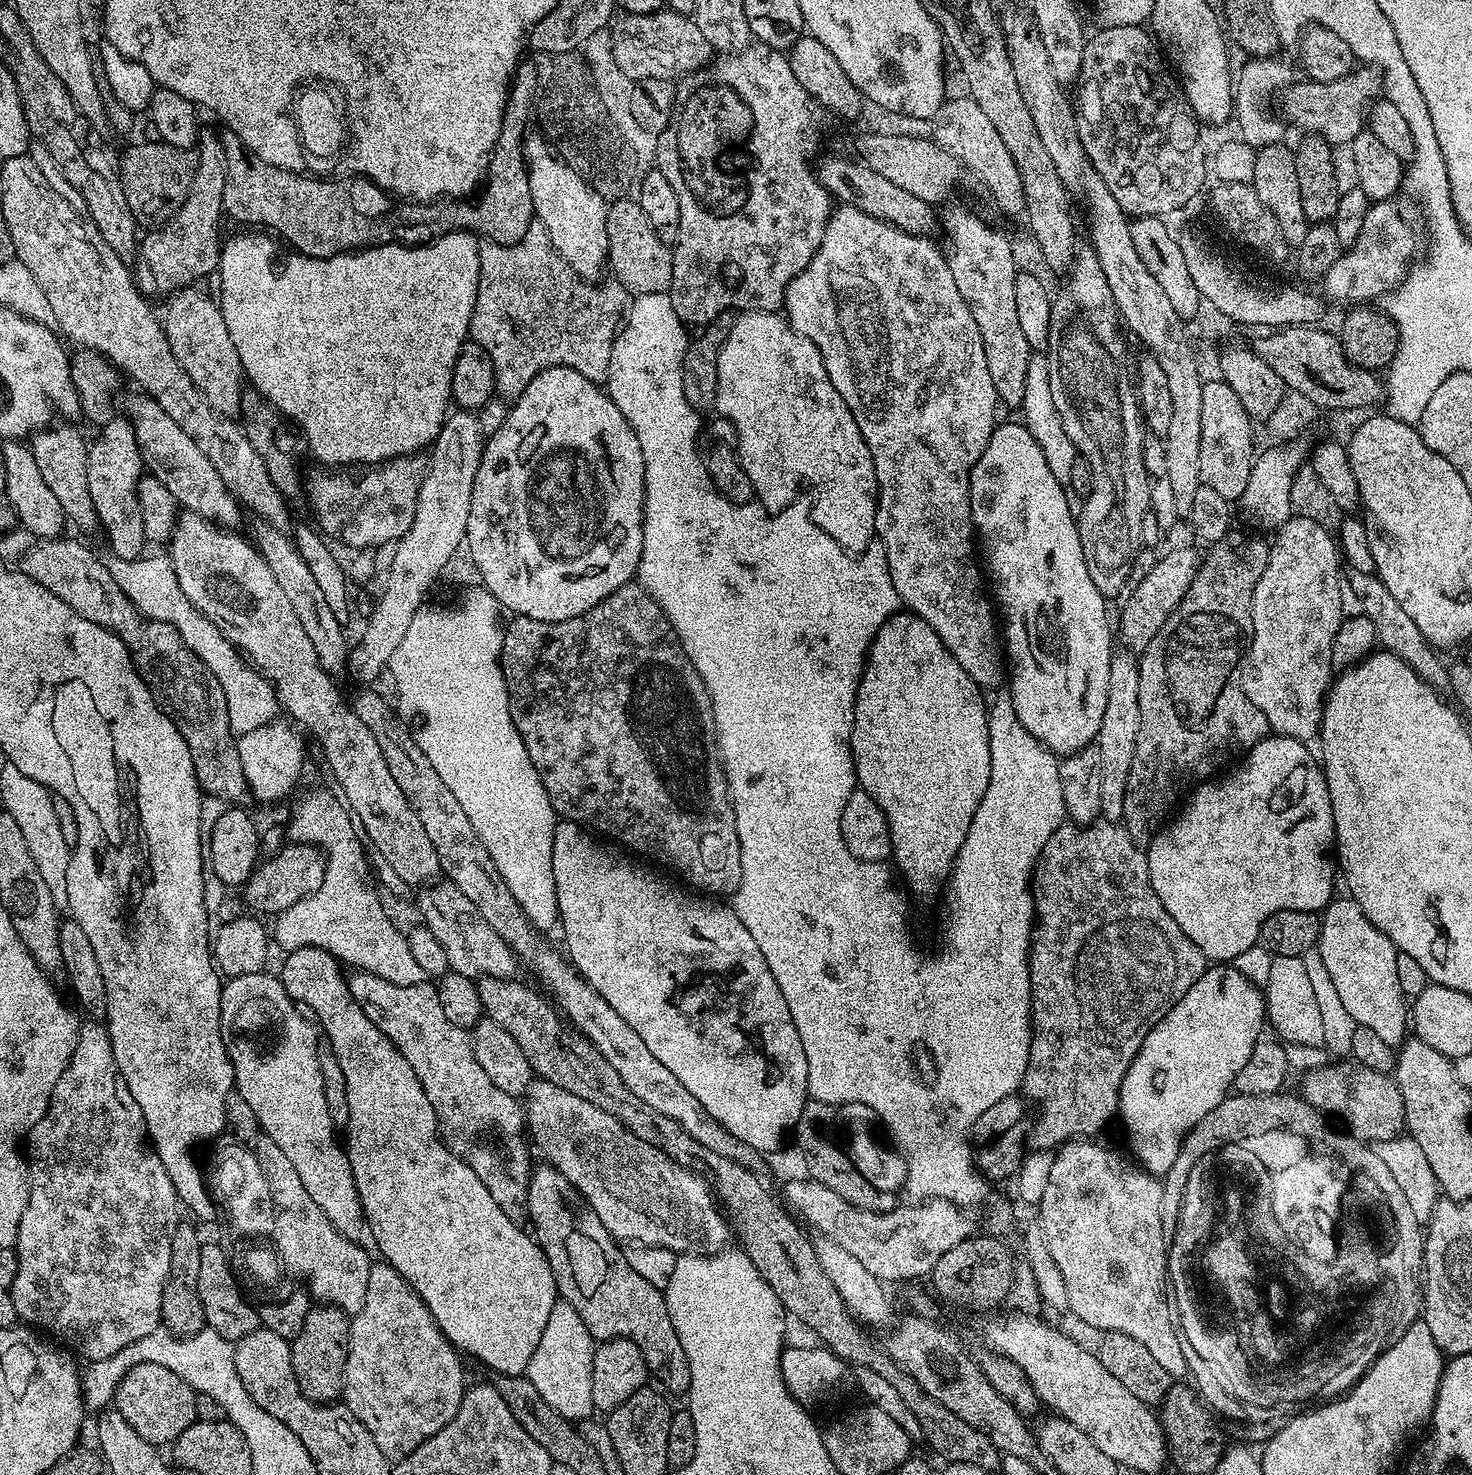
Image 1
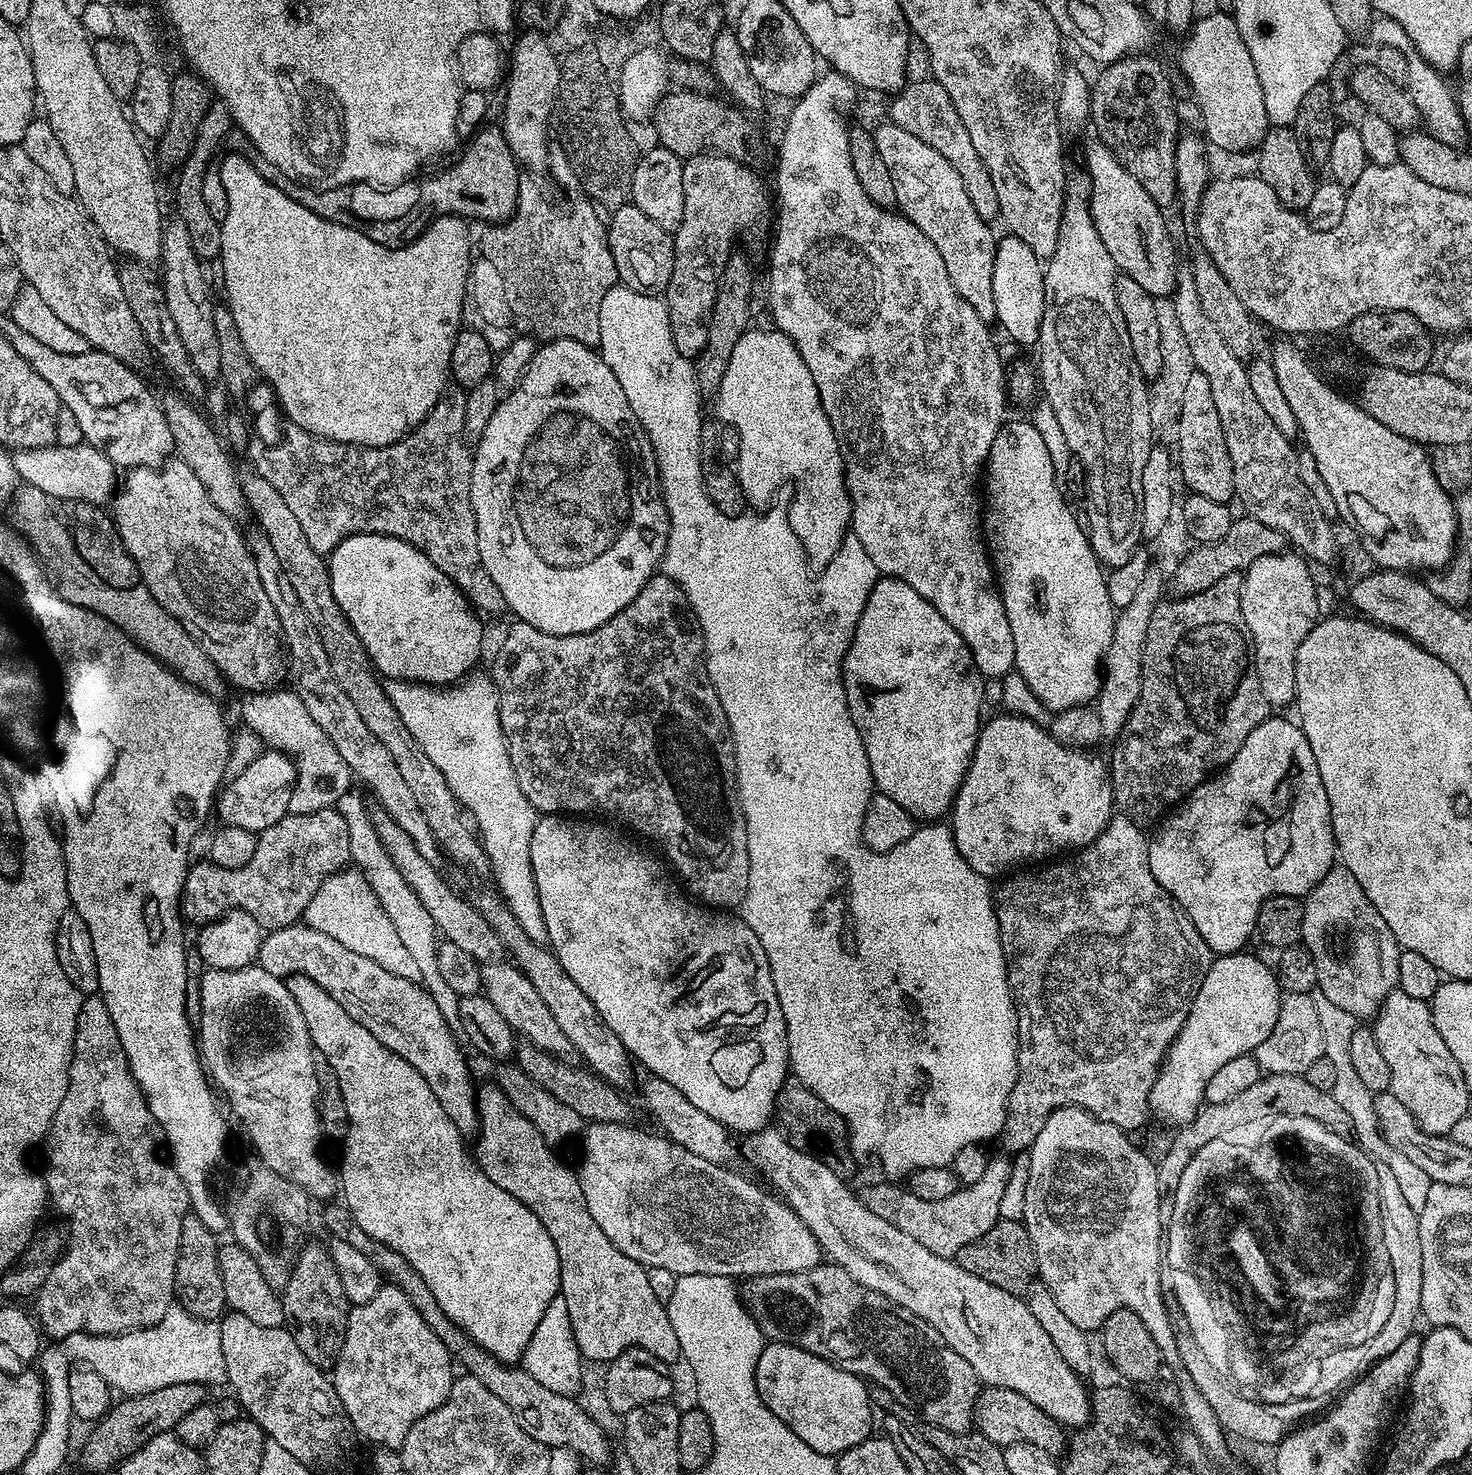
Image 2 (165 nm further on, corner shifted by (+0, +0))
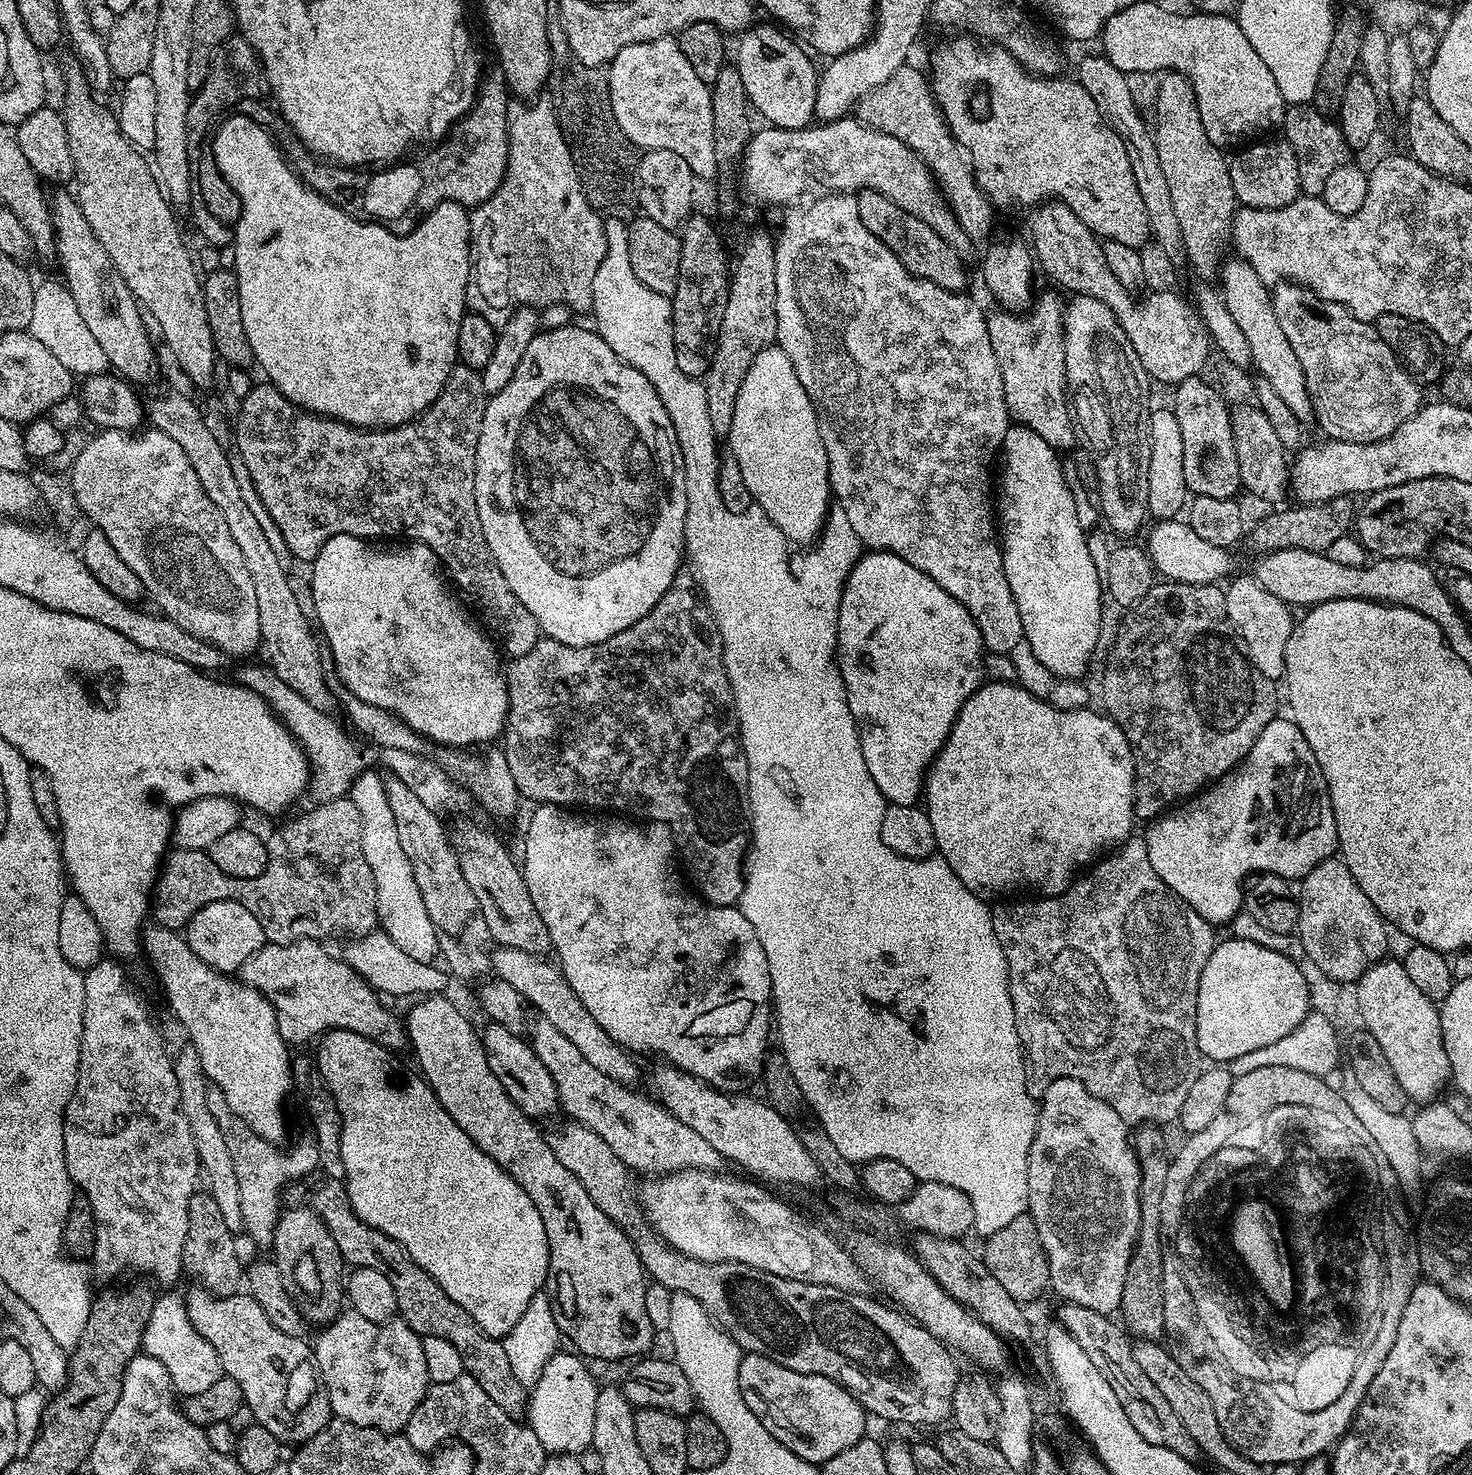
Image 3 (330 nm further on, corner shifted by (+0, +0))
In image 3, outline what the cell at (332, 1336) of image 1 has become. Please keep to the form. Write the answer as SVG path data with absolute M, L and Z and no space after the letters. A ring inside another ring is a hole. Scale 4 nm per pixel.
M306 1206L299 1207L285 1207L281 1211L280 1221L274 1226L276 1233L270 1248L271 1251L276 1251L274 1263L278 1266L278 1274L282 1274L282 1286L286 1286L286 1294L290 1294L297 1310L304 1315L305 1321L309 1325L327 1326L340 1315L346 1300L346 1261L338 1250L338 1242L334 1242L334 1234L326 1230L326 1222L322 1222L322 1218L314 1214L314 1210Z

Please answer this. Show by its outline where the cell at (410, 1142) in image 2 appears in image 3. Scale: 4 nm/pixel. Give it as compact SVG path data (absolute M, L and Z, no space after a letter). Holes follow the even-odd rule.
M333 1028L323 1033L318 1043L320 1053L317 1054L316 1060L320 1063L319 1079L332 1091L332 1097L340 1111L343 1181L348 1186L350 1202L358 1218L398 1241L408 1251L410 1258L414 1258L414 1262L418 1262L418 1266L422 1266L422 1270L426 1270L426 1274L430 1274L430 1278L434 1278L434 1282L438 1282L438 1286L442 1286L442 1290L446 1290L446 1294L450 1294L450 1298L454 1298L454 1302L458 1302L458 1306L462 1306L462 1310L466 1310L466 1314L470 1314L470 1318L474 1318L474 1322L478 1322L478 1326L482 1326L482 1330L486 1330L488 1336L503 1338L514 1326L514 1322L522 1318L526 1306L530 1306L530 1298L534 1298L534 1294L545 1287L544 1279L549 1279L550 1276L546 1226L542 1222L542 1214L538 1214L538 1209L534 1207L534 1202L530 1202L526 1190L522 1190L522 1186L518 1186L518 1182L514 1182L514 1178L510 1178L510 1174L506 1174L502 1166L498 1166L494 1158L487 1156L473 1142L470 1134L466 1134L466 1130L462 1130L462 1126L458 1126L458 1122L454 1122L454 1118L446 1114L446 1106L438 1102L432 1085L423 1075L407 1076L400 1069L399 1062L392 1060L393 1053L389 1049L375 1044L362 1034L351 1032L349 1028Z

